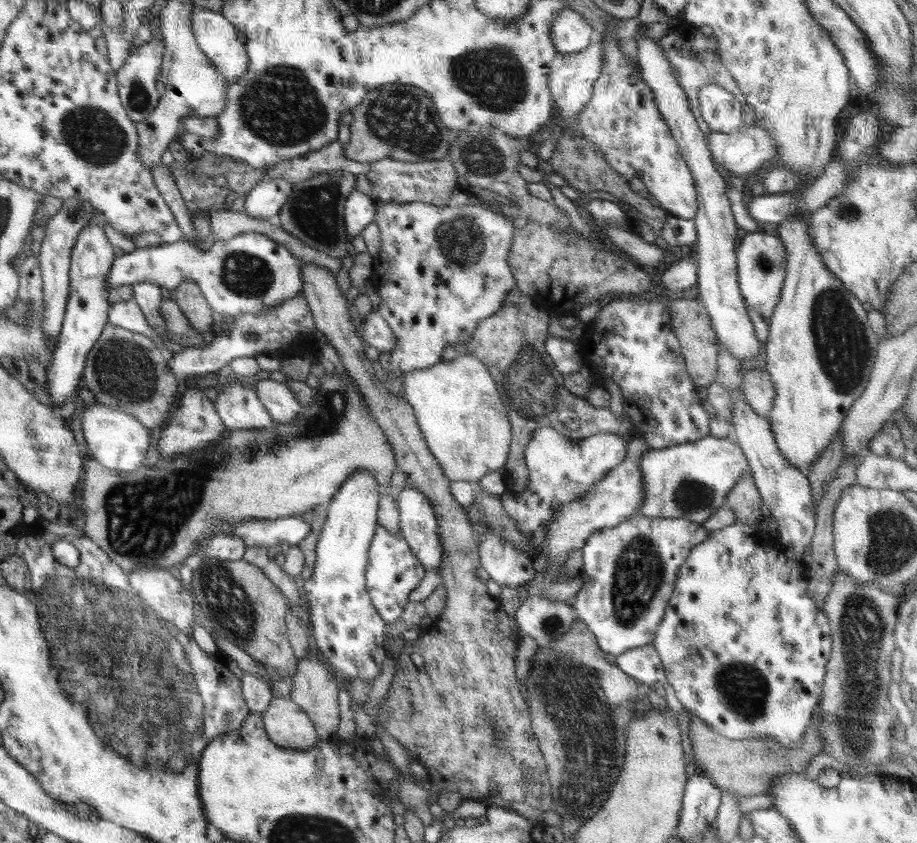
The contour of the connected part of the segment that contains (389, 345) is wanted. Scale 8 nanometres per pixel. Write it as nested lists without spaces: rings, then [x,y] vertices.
[[[374,310],[362,319],[360,336],[368,346],[374,346],[381,354],[387,354],[396,344],[396,335],[380,313]]]

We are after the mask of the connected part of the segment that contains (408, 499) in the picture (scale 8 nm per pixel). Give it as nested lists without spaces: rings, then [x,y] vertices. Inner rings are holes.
[[[407,485],[398,494],[399,532],[406,539],[412,553],[420,559],[423,570],[438,569],[442,563],[438,521],[430,499],[416,487]]]

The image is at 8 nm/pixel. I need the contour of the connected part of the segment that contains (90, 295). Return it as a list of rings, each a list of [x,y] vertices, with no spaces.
[[[90,224],[79,233],[71,253],[69,296],[62,328],[57,338],[58,346],[55,348],[54,360],[46,367],[46,394],[50,395],[52,407],[54,404],[62,404],[64,400],[69,400],[76,392],[86,368],[88,351],[95,346],[99,336],[106,330],[104,326],[108,322],[111,304],[107,281],[110,279],[117,255],[114,246],[106,240],[102,227]]]

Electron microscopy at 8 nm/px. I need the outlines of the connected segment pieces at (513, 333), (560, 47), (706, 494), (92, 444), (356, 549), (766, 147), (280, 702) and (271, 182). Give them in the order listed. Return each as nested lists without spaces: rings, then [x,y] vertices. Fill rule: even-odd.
[[[514,289],[504,298],[502,307],[496,313],[478,323],[468,343],[450,344],[442,354],[445,361],[454,361],[458,356],[474,356],[494,379],[512,429],[509,455],[502,467],[506,491],[511,493],[524,491],[530,483],[524,449],[536,428],[555,428],[571,441],[608,432],[620,434],[626,441],[636,436],[632,422],[624,415],[617,418],[608,406],[593,407],[586,398],[564,388],[563,375],[555,368],[545,349],[546,339],[550,336],[548,324],[549,313],[542,310],[540,303]]]
[[[568,7],[556,11],[549,34],[556,52],[560,54],[580,52],[596,37],[596,31],[587,19]]]
[[[708,435],[700,440],[648,450],[640,458],[642,481],[644,481],[644,502],[641,510],[636,515],[649,517],[680,518],[703,523],[714,512],[723,507],[724,498],[742,478],[749,476],[748,459],[744,458],[742,447],[733,435],[715,437]]]
[[[84,404],[82,408],[82,432],[90,456],[96,462],[103,464],[110,470],[134,470],[142,466],[146,460],[146,452],[150,448],[150,430],[131,413],[113,409],[105,404]]]
[[[352,472],[348,480],[336,490],[330,503],[326,505],[328,515],[316,546],[316,562],[309,579],[301,581],[299,587],[304,600],[310,604],[312,636],[316,648],[326,664],[337,675],[343,673],[350,680],[373,680],[382,672],[388,640],[384,638],[386,623],[372,604],[365,585],[365,572],[368,566],[368,551],[377,525],[380,486],[370,472]]]
[[[744,124],[738,130],[728,134],[711,131],[707,135],[706,143],[708,143],[710,158],[714,162],[714,166],[723,164],[724,168],[729,170],[730,173],[734,173],[742,178],[746,178],[748,174],[760,168],[766,160],[778,156],[778,150],[776,150],[768,130],[762,130],[760,126],[747,126]]]
[[[273,697],[260,718],[267,738],[277,746],[309,751],[320,742],[314,724],[292,699]]]
[[[284,177],[262,179],[245,196],[244,214],[248,217],[266,217],[275,220],[284,206],[288,196],[291,196],[293,183]]]

